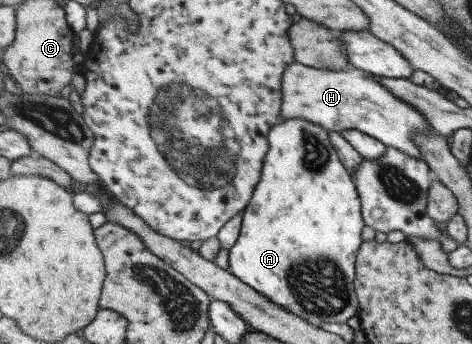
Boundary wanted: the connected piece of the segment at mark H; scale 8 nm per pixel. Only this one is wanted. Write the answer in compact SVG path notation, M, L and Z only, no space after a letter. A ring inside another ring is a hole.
M297 61L288 65L282 79L282 115L289 119L305 119L330 132L343 133L347 129L357 129L379 139L385 147L393 147L420 159L419 150L413 146L413 135L431 132L423 114L413 105L401 101L378 81L378 76L362 69L349 67L343 70L319 69L303 65Z

